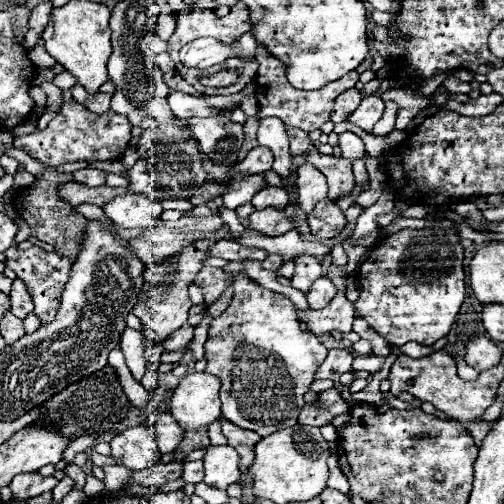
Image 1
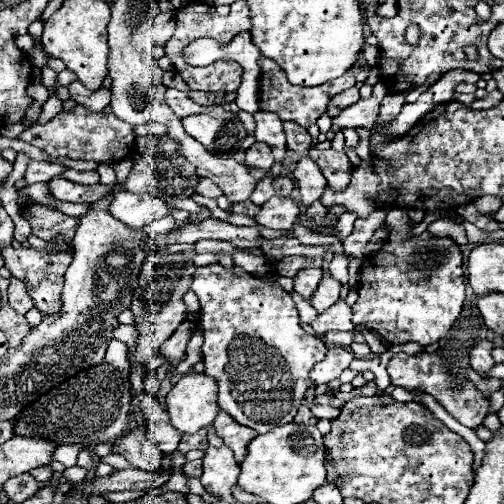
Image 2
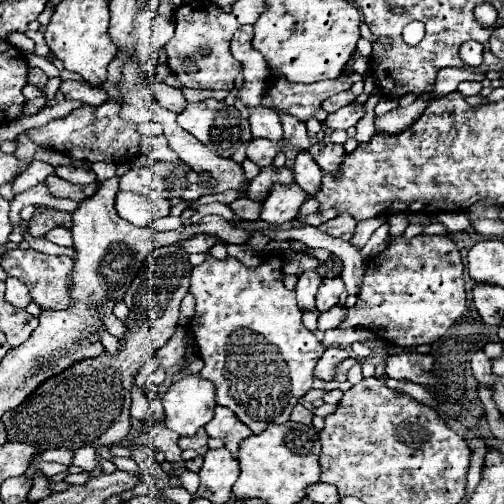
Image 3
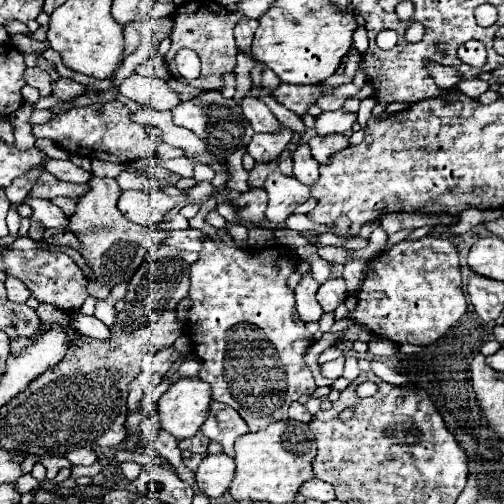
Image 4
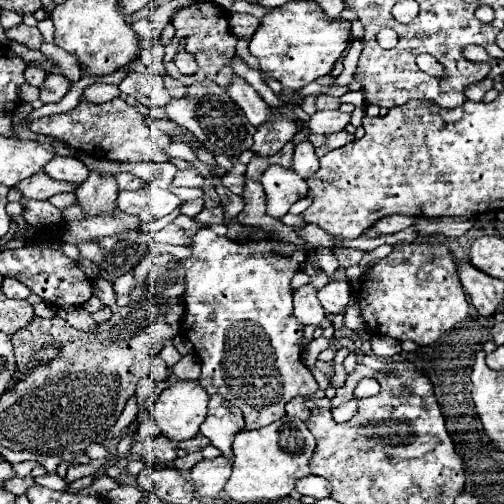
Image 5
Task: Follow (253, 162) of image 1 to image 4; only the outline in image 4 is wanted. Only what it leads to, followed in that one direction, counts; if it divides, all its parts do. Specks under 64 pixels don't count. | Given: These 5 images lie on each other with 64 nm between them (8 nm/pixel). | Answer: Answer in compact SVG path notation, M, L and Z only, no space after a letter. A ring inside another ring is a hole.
M280 126L280 132L254 134L252 142L248 144L248 152L256 162L270 162L290 144L292 136L294 132L286 126Z

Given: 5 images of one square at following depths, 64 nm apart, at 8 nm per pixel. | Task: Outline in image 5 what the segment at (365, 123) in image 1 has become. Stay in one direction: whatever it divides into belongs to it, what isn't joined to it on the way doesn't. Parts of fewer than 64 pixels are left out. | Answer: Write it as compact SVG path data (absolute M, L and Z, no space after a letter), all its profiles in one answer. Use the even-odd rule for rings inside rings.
M318 110L310 116L310 120L306 122L306 128L310 134L332 134L332 132L344 130L348 122L350 122L350 116L340 110L332 110L332 112Z

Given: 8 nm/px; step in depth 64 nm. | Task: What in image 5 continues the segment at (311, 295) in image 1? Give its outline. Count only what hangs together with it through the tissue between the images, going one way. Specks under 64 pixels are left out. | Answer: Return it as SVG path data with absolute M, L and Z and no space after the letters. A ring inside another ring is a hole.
M330 280L318 290L318 300L328 314L342 314L350 302L350 284L346 280Z

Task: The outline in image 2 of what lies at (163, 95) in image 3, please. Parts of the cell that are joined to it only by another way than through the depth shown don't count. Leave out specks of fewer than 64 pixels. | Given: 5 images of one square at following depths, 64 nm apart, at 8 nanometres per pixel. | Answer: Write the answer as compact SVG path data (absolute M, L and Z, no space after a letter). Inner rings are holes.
M166 88L164 102L176 112L178 118L184 118L184 116L190 116L194 112L202 112L204 110L202 106L192 102L186 92L180 92L180 90L174 90L174 88Z

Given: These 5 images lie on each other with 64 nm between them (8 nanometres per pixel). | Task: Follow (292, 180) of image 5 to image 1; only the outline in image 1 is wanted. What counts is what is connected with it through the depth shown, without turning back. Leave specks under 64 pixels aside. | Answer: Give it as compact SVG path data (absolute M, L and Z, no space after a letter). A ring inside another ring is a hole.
M268 206L266 210L260 210L260 212L254 212L250 216L250 228L260 232L260 234L266 234L266 236L278 236L278 234L284 234L292 228L292 218L286 214L286 208L274 208L274 206Z

